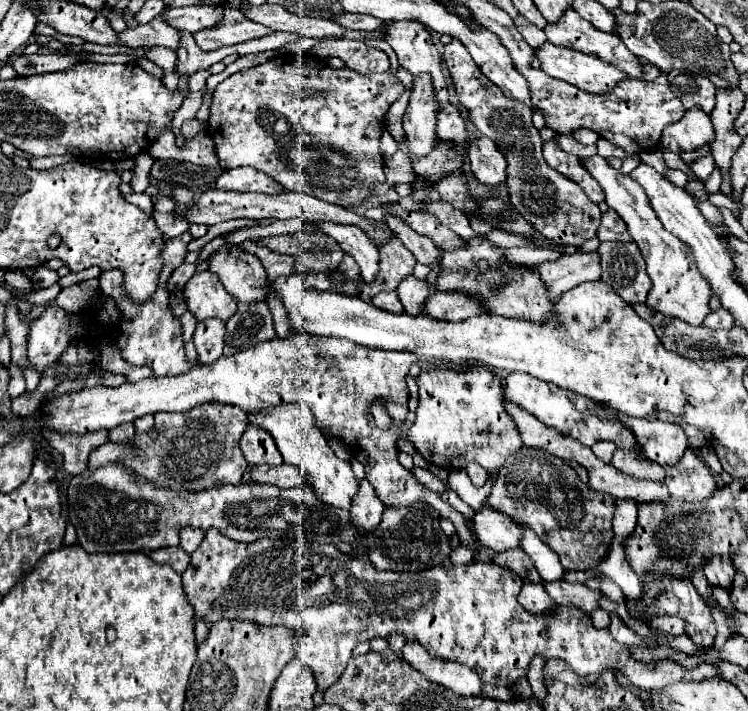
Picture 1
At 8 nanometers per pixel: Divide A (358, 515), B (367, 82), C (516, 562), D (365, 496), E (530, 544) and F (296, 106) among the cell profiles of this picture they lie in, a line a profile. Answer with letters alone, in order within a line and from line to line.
A D
B F
C
E

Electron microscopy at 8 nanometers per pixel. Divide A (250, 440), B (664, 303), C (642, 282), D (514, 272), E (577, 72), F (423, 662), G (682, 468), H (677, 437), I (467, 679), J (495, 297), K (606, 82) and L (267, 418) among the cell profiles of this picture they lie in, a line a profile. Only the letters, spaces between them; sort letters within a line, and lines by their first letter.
A
B
C
D J
E K
F I
G
H
L

